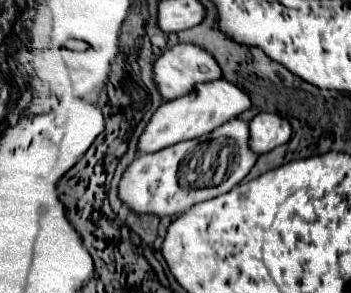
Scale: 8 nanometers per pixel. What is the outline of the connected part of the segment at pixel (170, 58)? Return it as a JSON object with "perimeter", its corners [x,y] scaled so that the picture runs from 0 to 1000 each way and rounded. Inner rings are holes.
{"perimeter":[[[499,154],[436,215],[436,283],[464,345],[544,317],[561,283],[613,276],[630,235],[613,201],[561,154]]]}

